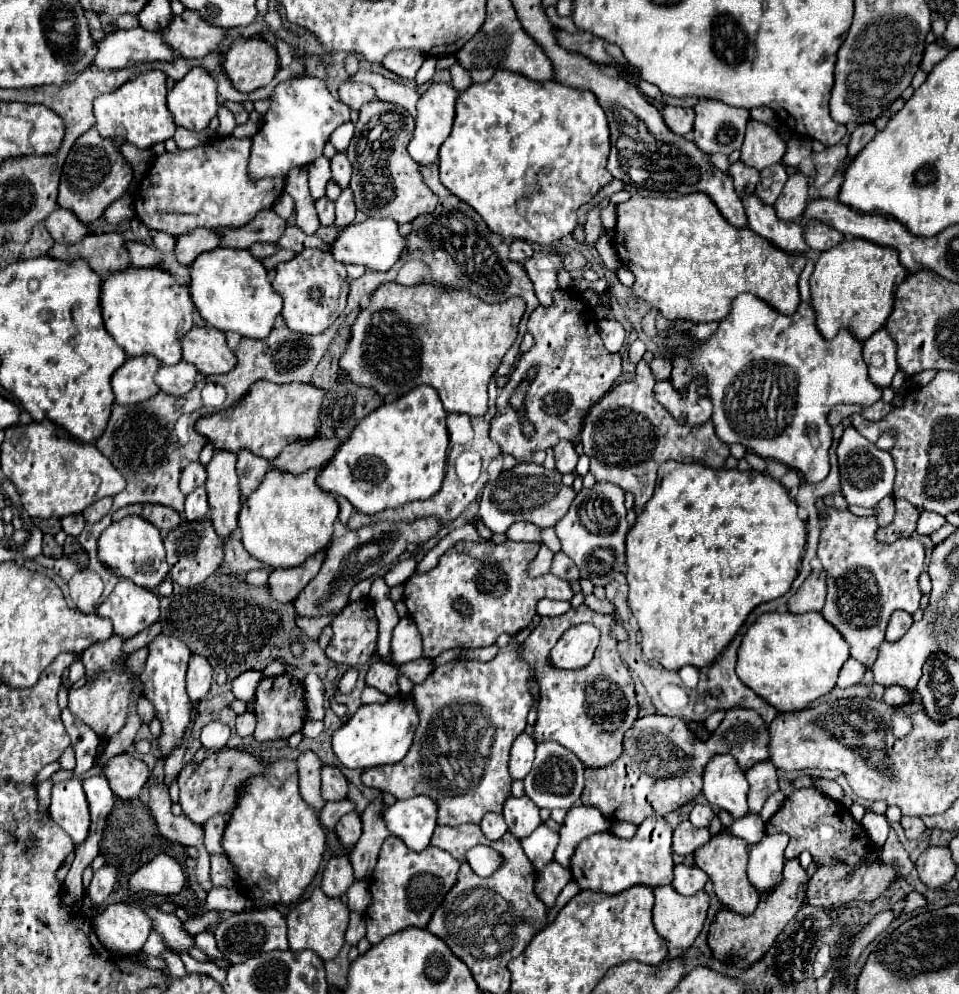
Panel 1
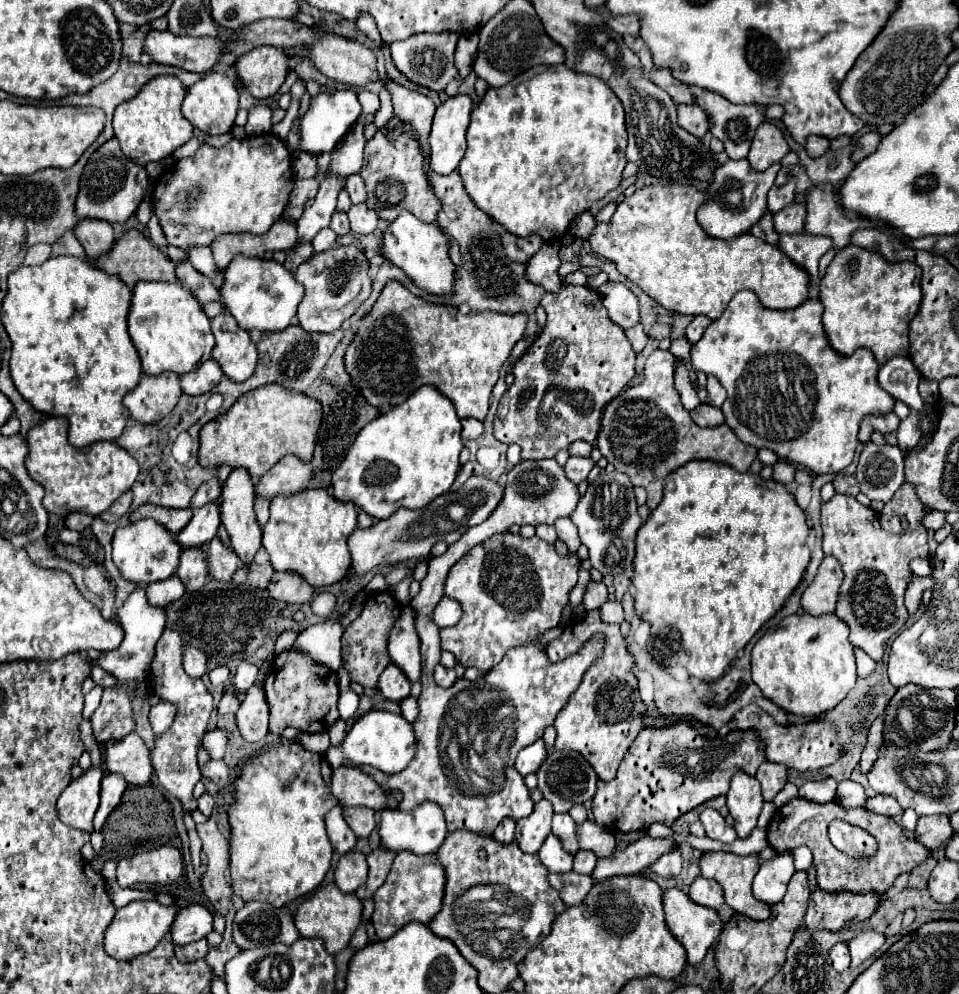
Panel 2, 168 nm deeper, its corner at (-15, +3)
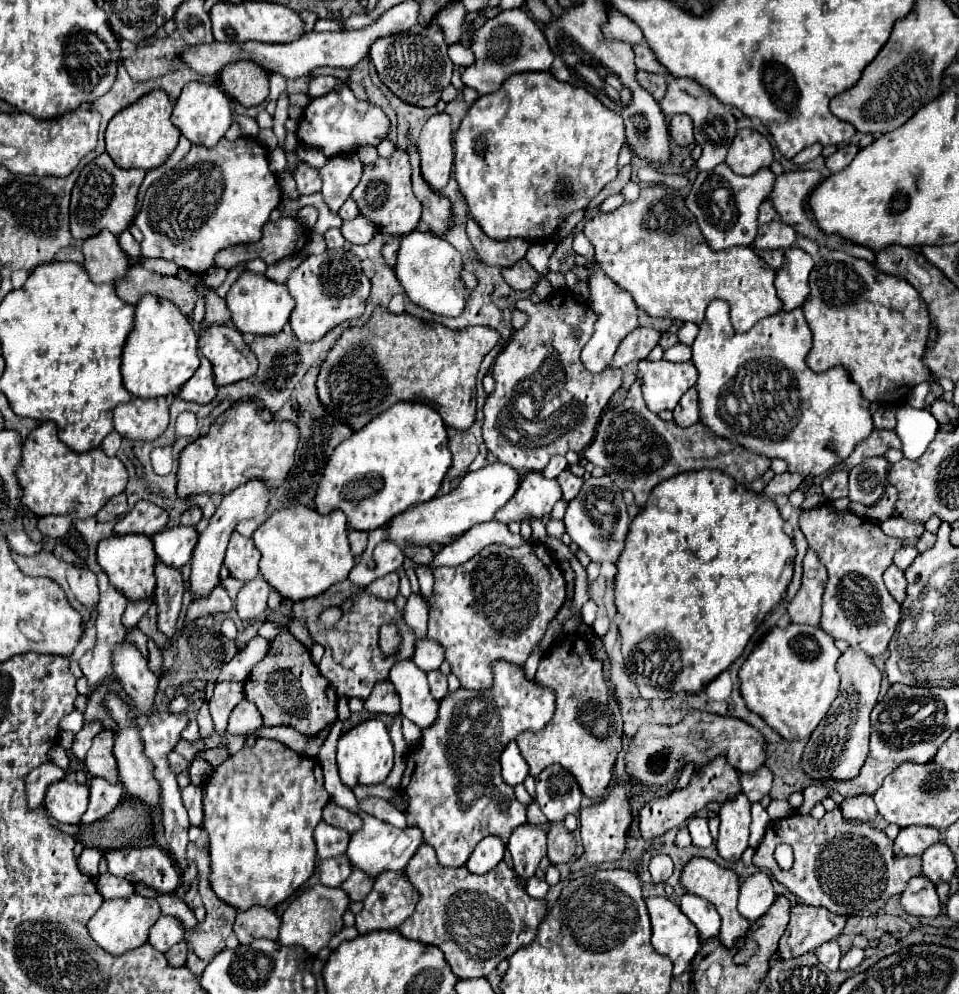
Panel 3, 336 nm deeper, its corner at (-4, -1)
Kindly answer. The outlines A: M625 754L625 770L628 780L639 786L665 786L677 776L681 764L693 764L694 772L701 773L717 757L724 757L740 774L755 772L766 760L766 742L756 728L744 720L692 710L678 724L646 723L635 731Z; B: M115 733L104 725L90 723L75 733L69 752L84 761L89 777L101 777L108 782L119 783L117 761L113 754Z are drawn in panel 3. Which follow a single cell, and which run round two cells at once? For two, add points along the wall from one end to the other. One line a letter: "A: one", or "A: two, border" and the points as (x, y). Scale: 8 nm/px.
A: one
B: two, border (104, 729), (92, 739), (84, 760)

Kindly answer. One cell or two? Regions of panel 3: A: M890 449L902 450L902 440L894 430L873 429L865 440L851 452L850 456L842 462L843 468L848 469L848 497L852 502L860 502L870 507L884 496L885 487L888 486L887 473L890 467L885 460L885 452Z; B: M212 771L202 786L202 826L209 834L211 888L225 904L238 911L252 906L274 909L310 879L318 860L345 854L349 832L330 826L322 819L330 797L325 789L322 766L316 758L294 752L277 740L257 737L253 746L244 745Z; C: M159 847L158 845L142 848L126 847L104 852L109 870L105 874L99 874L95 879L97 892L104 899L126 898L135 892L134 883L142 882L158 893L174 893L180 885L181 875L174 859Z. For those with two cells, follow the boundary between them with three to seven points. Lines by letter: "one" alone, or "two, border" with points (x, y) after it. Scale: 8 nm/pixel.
A: two, border (883, 456), (878, 455), (866, 458), (848, 470)
B: two, border (321, 818), (312, 832), (313, 843), (319, 859)
C: two, border (107, 871), (114, 876), (129, 879), (133, 883)

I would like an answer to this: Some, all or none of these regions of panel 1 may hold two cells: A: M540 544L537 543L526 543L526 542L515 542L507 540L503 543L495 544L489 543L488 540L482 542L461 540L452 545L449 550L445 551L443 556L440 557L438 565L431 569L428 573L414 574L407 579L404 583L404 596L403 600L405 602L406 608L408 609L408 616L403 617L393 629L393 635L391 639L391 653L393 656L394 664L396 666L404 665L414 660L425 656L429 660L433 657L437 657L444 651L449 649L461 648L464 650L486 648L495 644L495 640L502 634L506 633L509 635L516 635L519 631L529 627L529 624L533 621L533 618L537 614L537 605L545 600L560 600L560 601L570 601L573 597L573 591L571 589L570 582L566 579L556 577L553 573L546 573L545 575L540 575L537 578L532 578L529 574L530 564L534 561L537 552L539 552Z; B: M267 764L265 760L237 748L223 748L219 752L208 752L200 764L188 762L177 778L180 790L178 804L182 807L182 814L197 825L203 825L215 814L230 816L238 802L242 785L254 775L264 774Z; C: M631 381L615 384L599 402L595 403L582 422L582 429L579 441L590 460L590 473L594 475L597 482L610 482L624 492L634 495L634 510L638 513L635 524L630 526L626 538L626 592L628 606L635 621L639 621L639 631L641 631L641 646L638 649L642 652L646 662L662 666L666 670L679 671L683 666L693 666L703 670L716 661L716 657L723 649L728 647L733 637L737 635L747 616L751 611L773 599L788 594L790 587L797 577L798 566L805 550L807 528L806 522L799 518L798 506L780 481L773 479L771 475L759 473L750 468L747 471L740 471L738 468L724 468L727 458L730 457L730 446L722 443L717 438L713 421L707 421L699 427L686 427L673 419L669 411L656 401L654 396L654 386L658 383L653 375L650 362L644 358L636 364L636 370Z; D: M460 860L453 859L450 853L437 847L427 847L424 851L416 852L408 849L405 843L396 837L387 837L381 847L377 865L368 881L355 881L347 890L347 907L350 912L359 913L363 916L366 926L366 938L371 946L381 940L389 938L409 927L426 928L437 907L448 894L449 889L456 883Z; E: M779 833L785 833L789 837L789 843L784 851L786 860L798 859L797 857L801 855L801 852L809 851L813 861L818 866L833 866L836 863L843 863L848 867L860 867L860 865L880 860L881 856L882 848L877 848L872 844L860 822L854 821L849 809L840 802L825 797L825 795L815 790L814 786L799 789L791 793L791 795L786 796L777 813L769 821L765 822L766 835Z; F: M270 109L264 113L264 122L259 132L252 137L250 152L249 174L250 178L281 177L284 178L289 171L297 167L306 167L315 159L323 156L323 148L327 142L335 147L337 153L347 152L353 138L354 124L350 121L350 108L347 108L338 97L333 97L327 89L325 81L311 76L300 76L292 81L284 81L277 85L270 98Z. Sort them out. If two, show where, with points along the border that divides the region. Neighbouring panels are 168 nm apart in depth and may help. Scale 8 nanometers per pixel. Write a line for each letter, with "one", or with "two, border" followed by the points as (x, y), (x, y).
A: two, border (409, 615), (420, 633), (423, 655)
B: one
C: two, border (723, 468), (711, 468), (697, 462), (666, 460), (657, 469), (653, 494), (639, 513)
D: two, border (368, 881), (367, 886), (371, 900), (363, 915)
E: one
F: two, border (349, 120), (343, 122), (328, 137), (328, 141)

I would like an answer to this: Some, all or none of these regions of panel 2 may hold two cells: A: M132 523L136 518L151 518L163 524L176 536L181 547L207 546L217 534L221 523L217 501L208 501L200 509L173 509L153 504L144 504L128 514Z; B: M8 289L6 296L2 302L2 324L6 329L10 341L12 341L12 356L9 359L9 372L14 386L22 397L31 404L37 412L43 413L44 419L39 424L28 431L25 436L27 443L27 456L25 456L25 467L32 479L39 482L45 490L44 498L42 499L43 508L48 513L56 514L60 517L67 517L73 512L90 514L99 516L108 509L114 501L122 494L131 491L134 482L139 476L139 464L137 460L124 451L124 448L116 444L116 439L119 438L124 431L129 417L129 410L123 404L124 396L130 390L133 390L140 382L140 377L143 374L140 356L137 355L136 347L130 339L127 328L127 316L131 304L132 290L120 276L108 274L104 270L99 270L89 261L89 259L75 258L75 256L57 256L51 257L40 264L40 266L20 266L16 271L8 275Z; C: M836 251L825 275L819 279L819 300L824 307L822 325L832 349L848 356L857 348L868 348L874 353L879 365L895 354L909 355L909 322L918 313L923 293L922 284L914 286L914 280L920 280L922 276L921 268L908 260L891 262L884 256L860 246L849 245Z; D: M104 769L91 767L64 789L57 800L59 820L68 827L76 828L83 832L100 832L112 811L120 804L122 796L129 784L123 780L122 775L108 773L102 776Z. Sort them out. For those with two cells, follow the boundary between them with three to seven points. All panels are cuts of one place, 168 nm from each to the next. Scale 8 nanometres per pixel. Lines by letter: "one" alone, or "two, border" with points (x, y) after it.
A: two, border (194, 510), (187, 523), (176, 535)
B: two, border (44, 416), (62, 415), (67, 420), (67, 438), (78, 447), (100, 440), (114, 441)
C: one
D: two, border (103, 777), (100, 781), (98, 806), (92, 820), (94, 829)

